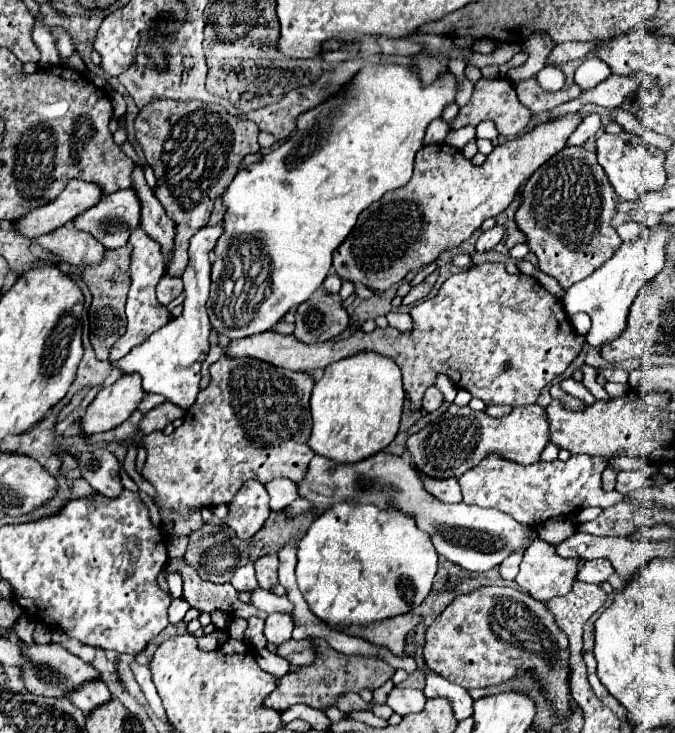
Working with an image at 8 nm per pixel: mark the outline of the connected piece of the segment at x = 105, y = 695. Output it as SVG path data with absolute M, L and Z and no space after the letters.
M95 679L95 683L85 683L83 687L79 687L79 691L71 691L69 699L73 705L77 705L87 715L97 705L107 703L111 699L111 693L101 679Z

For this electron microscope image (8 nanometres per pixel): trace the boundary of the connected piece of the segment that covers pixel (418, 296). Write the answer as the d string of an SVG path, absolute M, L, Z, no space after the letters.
M433 271L433 273L431 273L423 283L415 285L415 287L413 287L405 297L403 297L403 305L413 305L413 303L417 303L417 301L425 299L425 297L429 295L429 291L433 289L433 285L435 285L437 277L439 277L439 271Z

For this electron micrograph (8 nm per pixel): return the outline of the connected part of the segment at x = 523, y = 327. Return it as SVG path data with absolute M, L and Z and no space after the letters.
M483 263L473 265L467 271L461 271L457 275L451 275L437 291L435 297L421 301L411 309L413 317L413 331L411 333L399 333L393 327L375 329L373 333L355 331L347 339L331 339L327 343L313 343L307 345L293 335L281 335L277 331L265 331L247 339L237 339L227 345L227 353L231 357L257 357L261 361L273 363L283 369L291 371L309 371L315 367L325 369L329 363L339 361L343 357L349 357L359 351L377 351L381 355L391 357L403 371L403 385L409 393L413 407L421 409L423 393L429 385L435 383L437 373L449 375L453 385L465 387L473 397L479 397L485 401L485 405L531 405L537 401L539 391L551 383L557 375L561 375L569 363L577 357L579 349L583 347L583 337L579 341L579 335L575 333L567 313L563 311L563 303L553 297L535 277L529 275L511 275L507 273L503 263Z

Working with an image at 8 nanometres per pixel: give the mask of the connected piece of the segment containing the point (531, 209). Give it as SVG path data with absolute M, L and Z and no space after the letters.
M565 147L551 159L547 159L525 183L523 203L515 213L515 223L525 233L527 245L537 257L539 269L555 277L559 285L567 289L571 287L571 283L585 279L587 275L591 275L591 271L601 267L623 243L617 231L611 227L611 219L617 213L619 201L619 195L615 195L615 189L611 187L603 167L595 159L595 151L587 151L585 147Z

